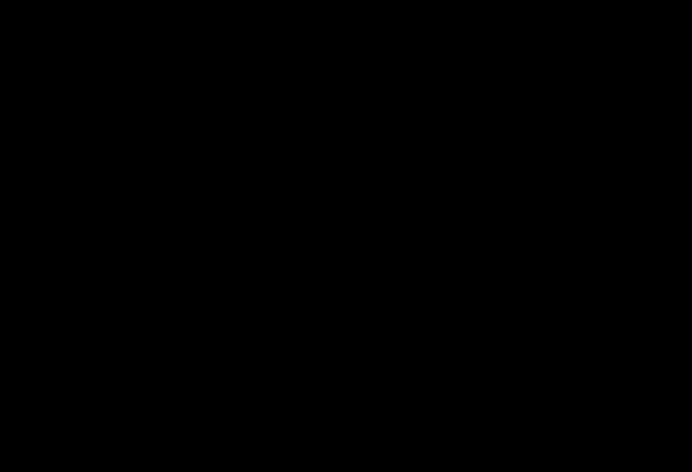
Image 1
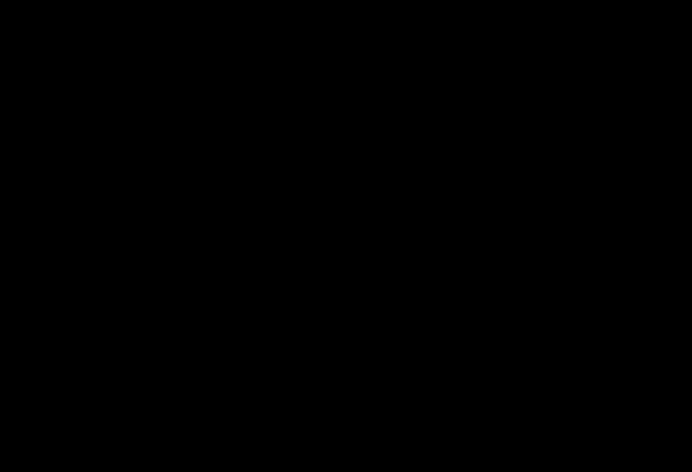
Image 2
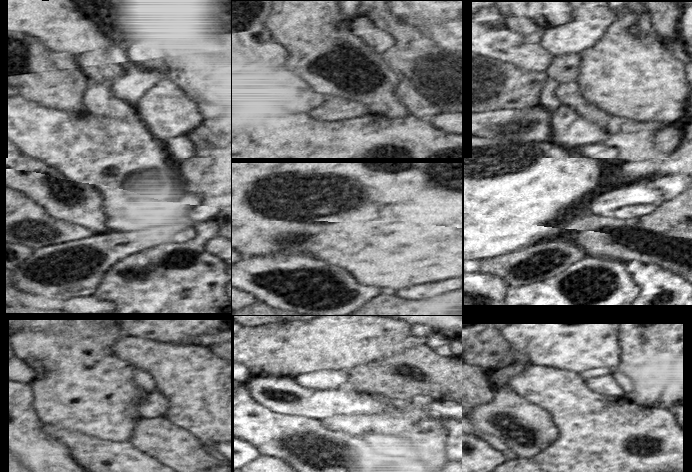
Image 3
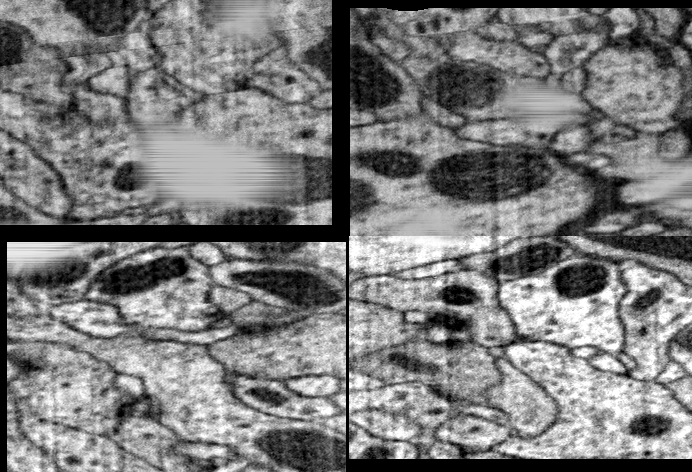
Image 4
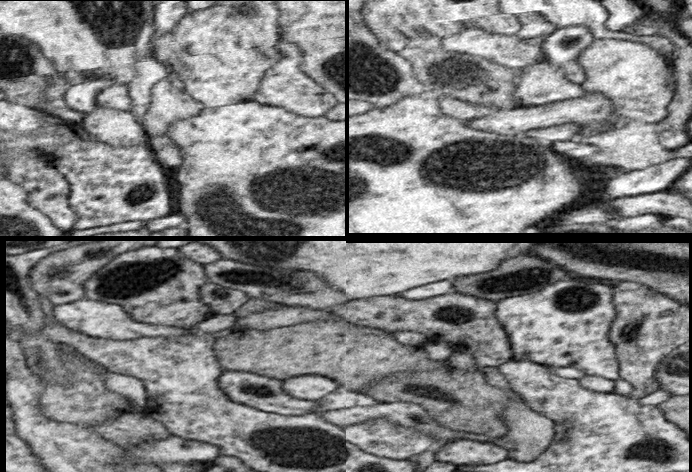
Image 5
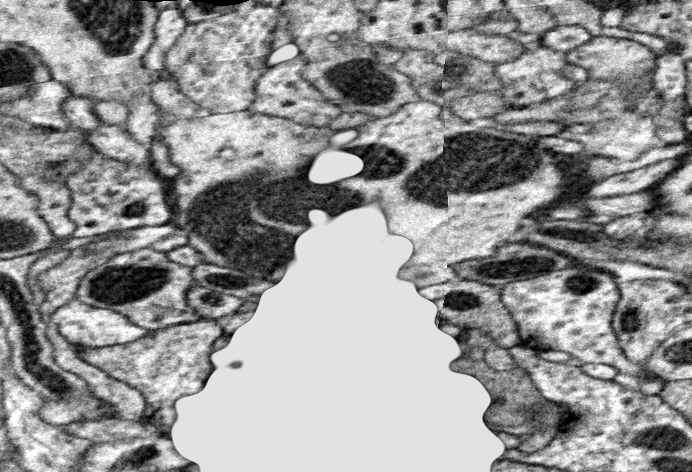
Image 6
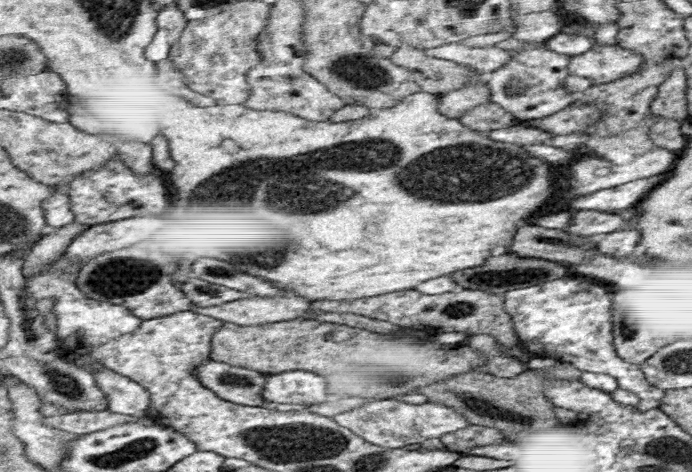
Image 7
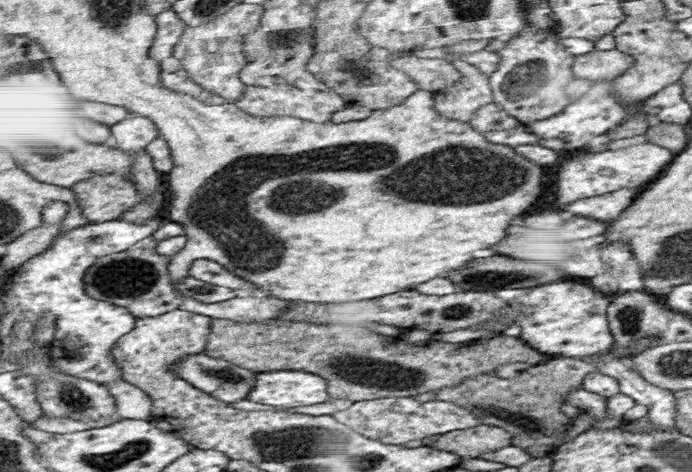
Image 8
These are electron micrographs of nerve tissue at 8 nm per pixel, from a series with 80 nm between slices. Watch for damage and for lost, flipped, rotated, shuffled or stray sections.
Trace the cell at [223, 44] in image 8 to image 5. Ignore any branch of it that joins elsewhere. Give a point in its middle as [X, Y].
[233, 45]

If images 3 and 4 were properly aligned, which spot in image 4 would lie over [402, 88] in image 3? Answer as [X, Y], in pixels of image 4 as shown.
[415, 96]

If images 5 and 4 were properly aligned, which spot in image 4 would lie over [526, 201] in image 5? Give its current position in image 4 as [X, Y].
[527, 212]

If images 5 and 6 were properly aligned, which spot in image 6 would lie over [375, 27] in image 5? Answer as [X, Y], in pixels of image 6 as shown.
[372, 39]

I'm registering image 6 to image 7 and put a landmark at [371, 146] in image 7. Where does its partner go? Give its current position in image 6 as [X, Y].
[371, 154]

